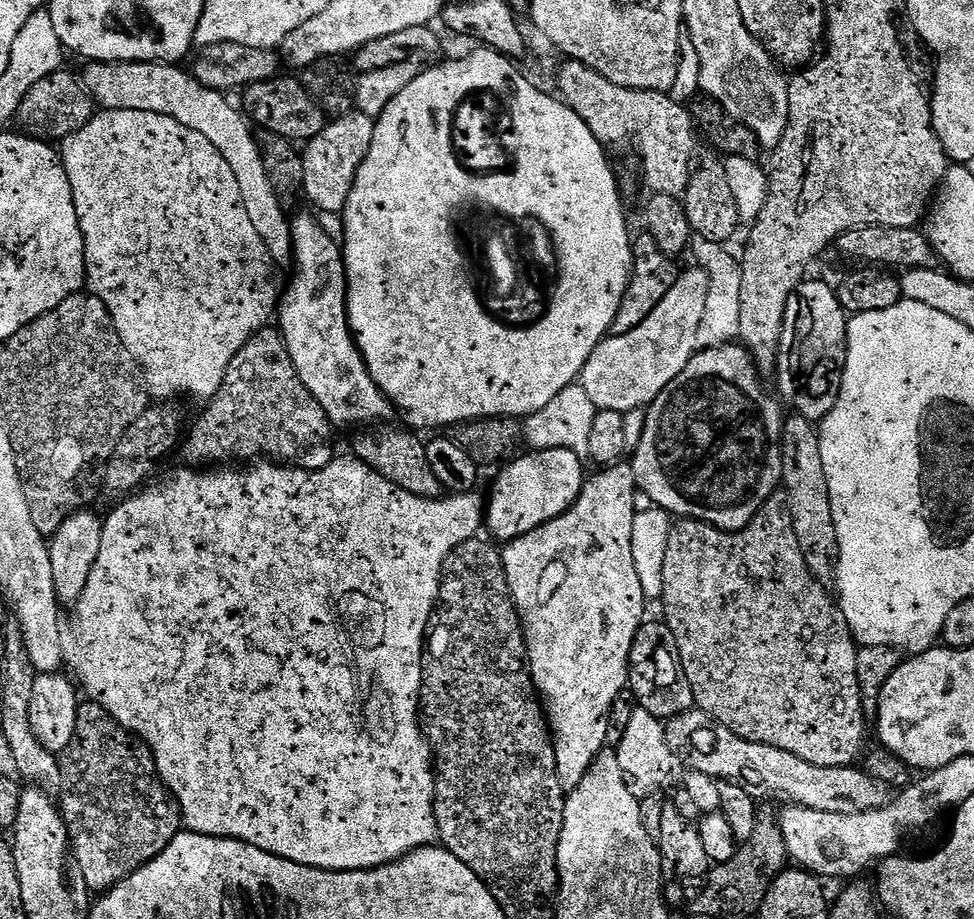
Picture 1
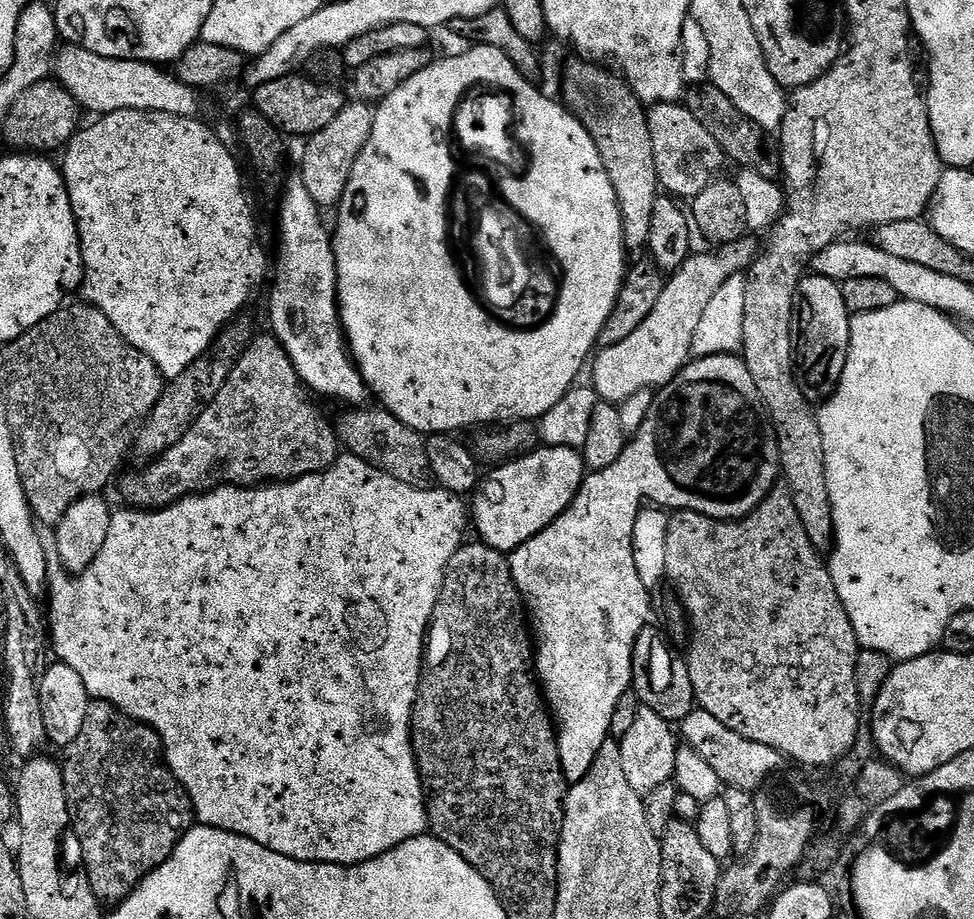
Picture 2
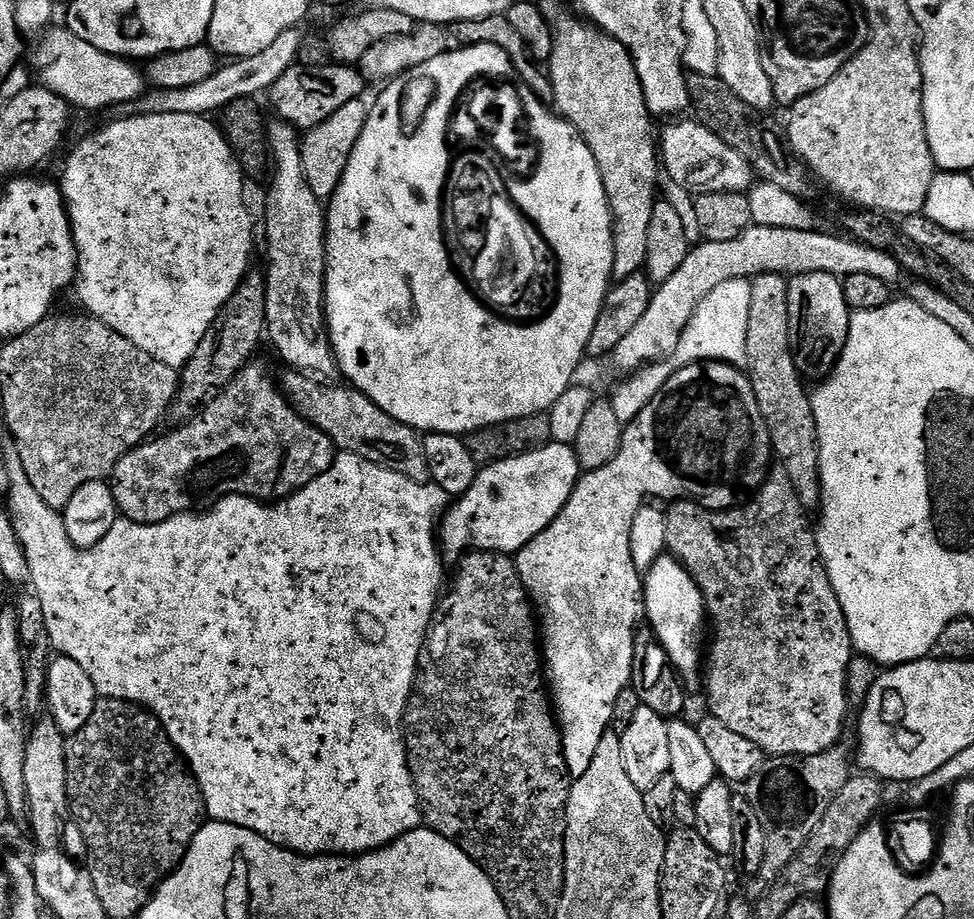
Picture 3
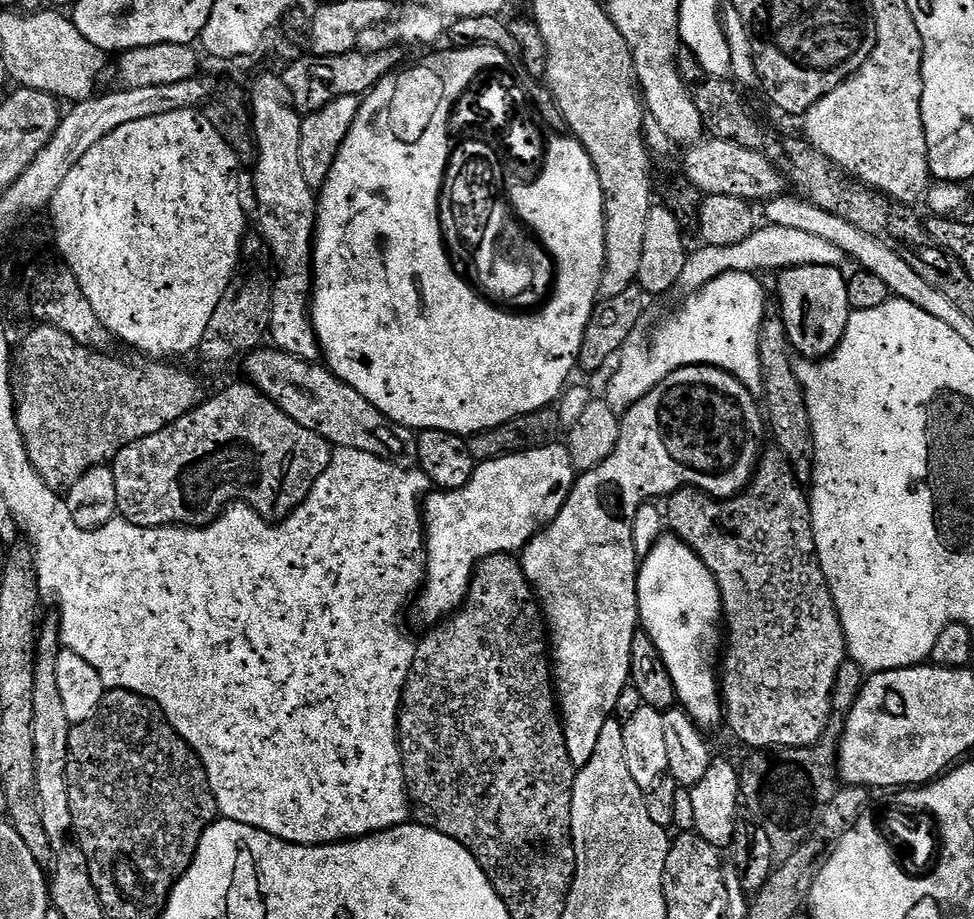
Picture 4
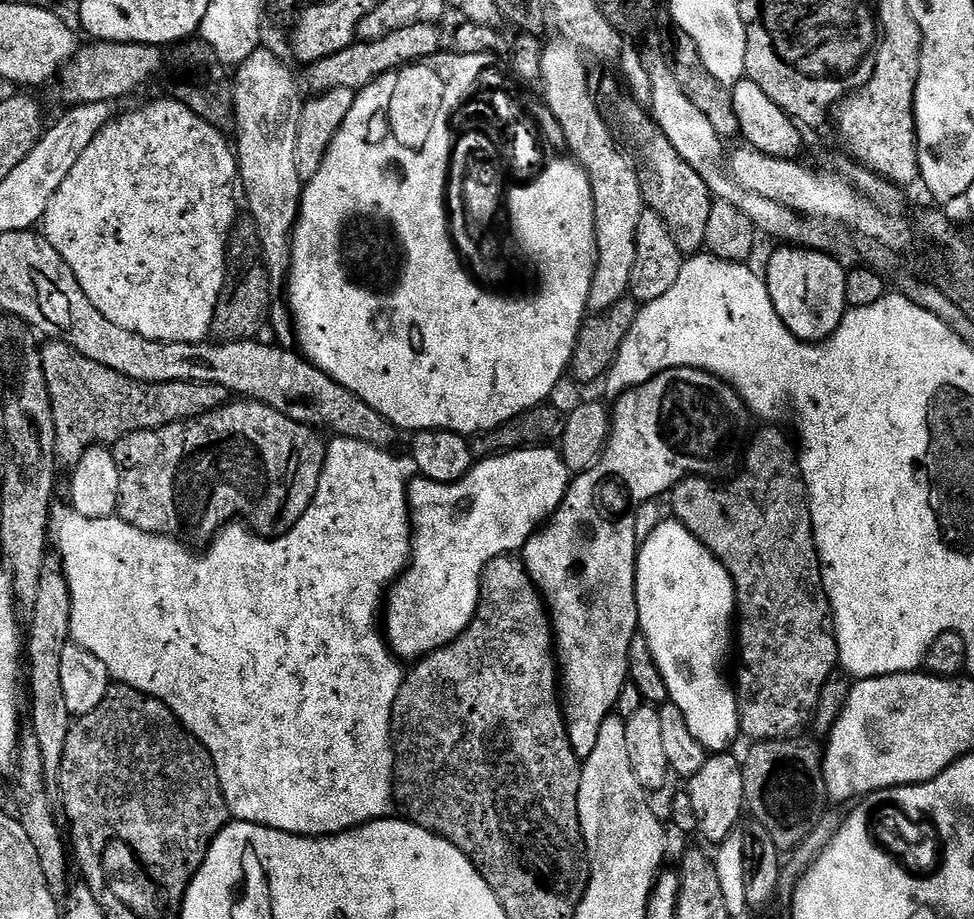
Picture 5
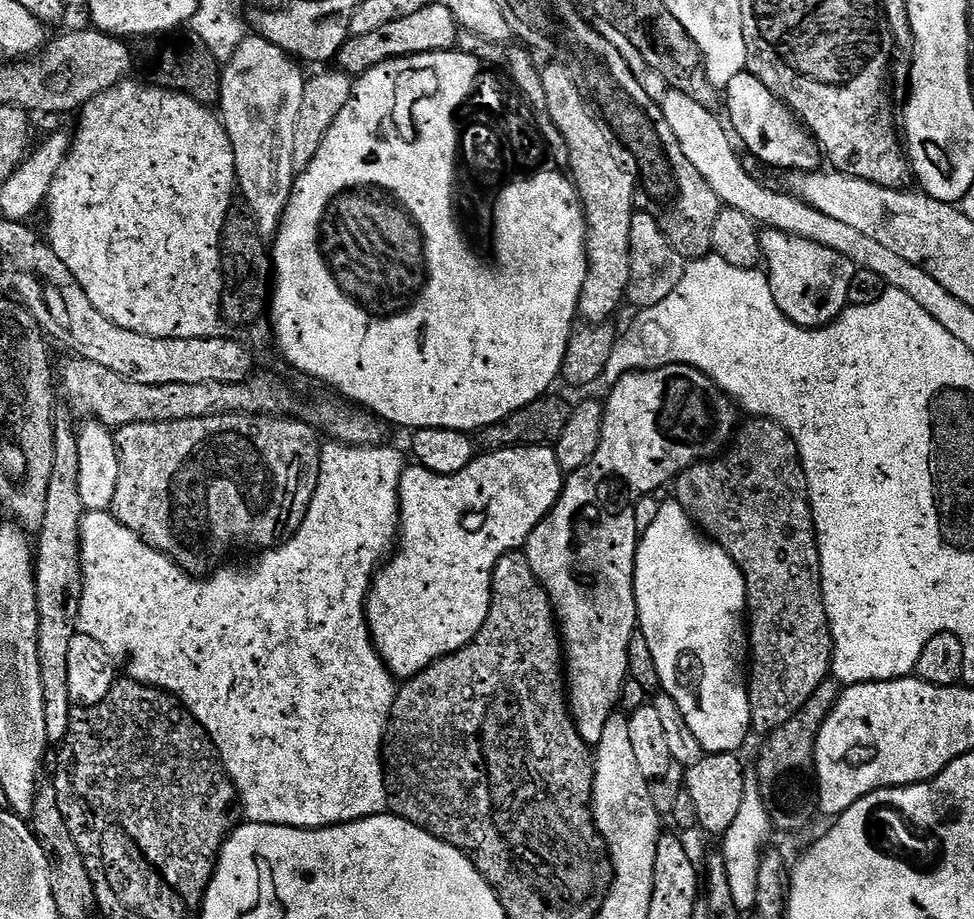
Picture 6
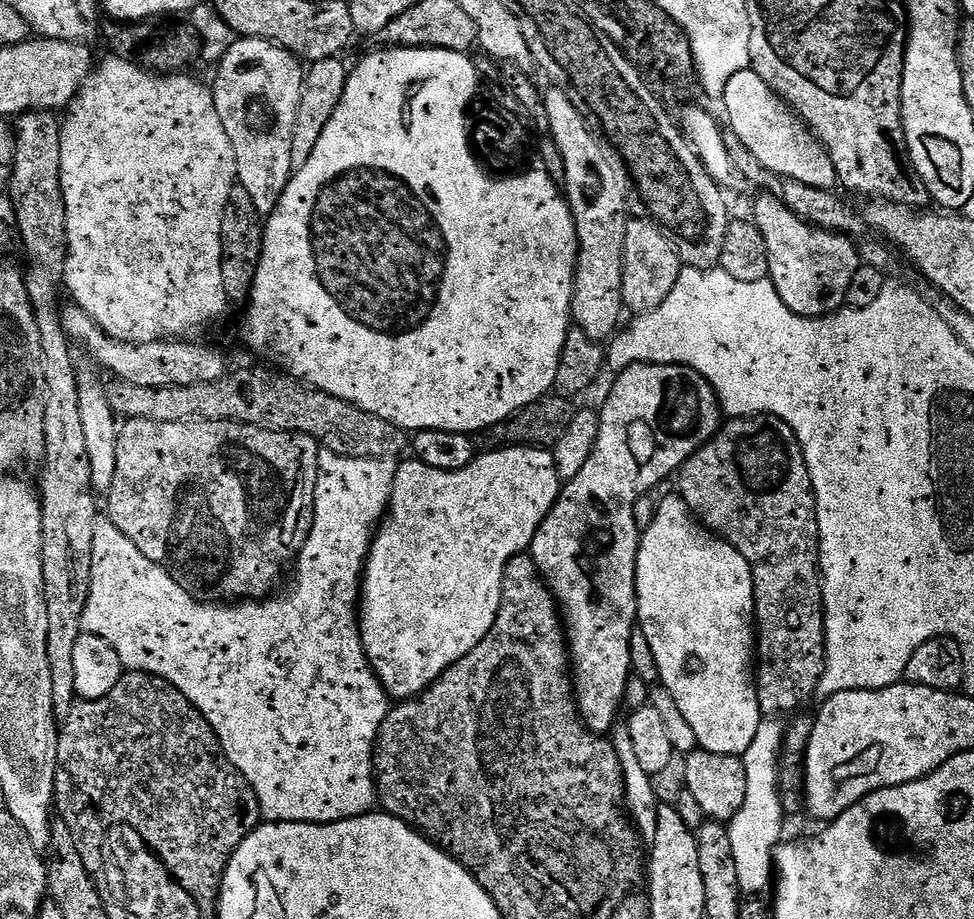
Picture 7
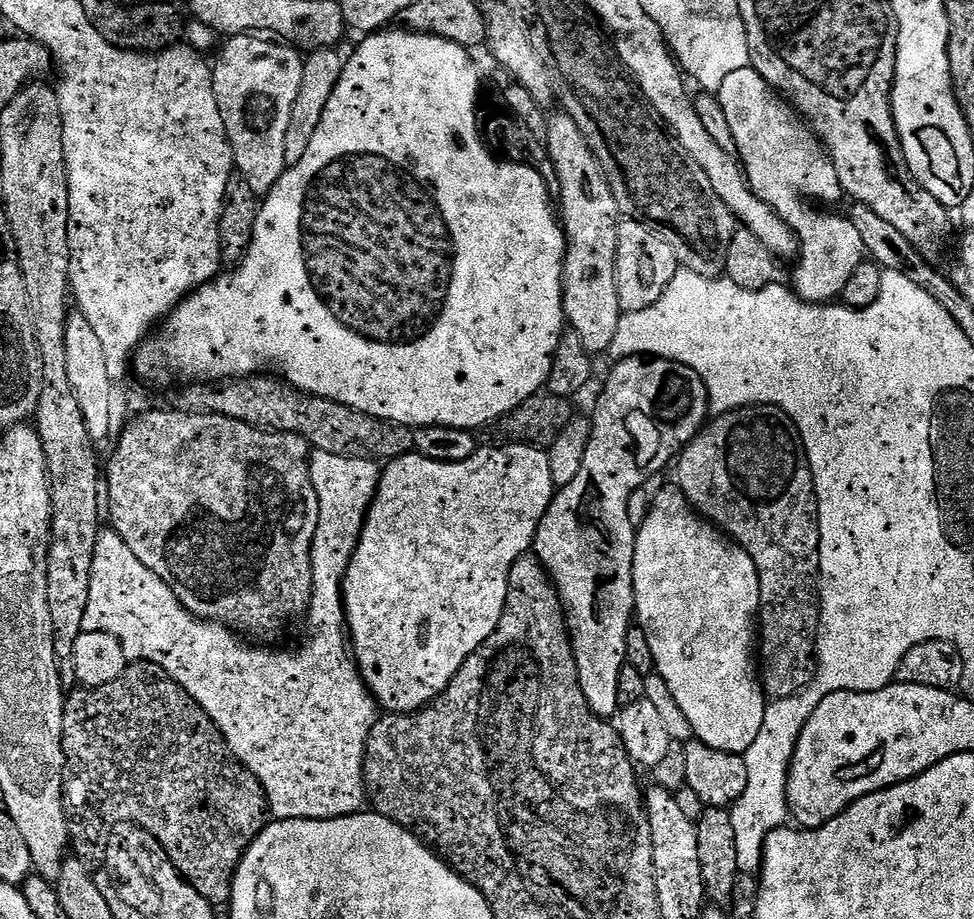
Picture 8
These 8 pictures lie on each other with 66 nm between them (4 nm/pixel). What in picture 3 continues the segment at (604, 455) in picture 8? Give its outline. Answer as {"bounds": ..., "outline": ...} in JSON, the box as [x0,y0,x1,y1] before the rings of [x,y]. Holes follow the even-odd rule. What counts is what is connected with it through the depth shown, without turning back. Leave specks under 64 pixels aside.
{"bounds":[515,360,774,778],"outline":[[[709,360],[677,367],[676,373],[664,383],[662,390],[654,394],[650,406],[646,406],[646,410],[642,410],[642,414],[634,418],[634,422],[627,424],[622,434],[622,446],[618,454],[614,454],[614,458],[606,466],[593,472],[584,472],[580,481],[574,486],[566,506],[558,514],[558,518],[554,518],[554,522],[546,526],[546,530],[542,530],[542,534],[535,536],[521,552],[515,553],[516,569],[528,592],[528,599],[534,605],[535,615],[538,617],[538,632],[542,637],[542,668],[550,677],[550,696],[554,701],[554,715],[558,721],[560,741],[569,777],[575,778],[586,774],[590,762],[594,762],[594,753],[598,751],[598,742],[602,742],[602,734],[613,727],[614,701],[618,699],[618,694],[622,694],[622,690],[632,683],[634,638],[638,631],[636,619],[641,619],[644,610],[644,581],[642,573],[635,568],[634,560],[631,558],[630,532],[634,516],[646,504],[649,499],[647,496],[661,496],[664,502],[695,500],[703,508],[724,512],[727,508],[741,507],[745,501],[755,496],[756,489],[762,487],[764,481],[768,479],[773,464],[774,453],[770,442],[770,430],[766,430],[762,410],[758,410],[758,398],[752,393],[752,384],[747,375],[737,365],[724,364],[721,360]]]}

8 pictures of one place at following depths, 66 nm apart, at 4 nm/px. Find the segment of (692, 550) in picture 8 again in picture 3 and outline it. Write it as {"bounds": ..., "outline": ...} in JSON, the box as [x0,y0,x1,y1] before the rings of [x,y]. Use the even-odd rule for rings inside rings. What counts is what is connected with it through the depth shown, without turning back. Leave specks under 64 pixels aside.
{"bounds":[644,554,706,686],"outline":[[[671,554],[660,555],[653,563],[644,581],[644,610],[648,616],[647,623],[656,635],[660,645],[666,650],[670,662],[680,673],[683,683],[691,686],[697,683],[698,673],[702,668],[702,644],[700,635],[705,635],[706,613],[704,610],[704,595],[694,582],[694,578],[683,568]]]}

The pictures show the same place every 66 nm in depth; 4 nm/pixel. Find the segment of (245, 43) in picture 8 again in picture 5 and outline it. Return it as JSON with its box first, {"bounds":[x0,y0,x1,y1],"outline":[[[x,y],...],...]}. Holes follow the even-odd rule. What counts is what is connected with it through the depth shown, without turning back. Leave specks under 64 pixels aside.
{"bounds":[234,46,302,286],"outline":[[[261,46],[243,57],[239,61],[240,69],[234,72],[234,151],[242,196],[248,199],[246,212],[258,226],[262,238],[268,277],[273,285],[280,286],[287,281],[292,266],[292,233],[296,231],[296,219],[300,216],[302,182],[294,162],[294,146],[298,142],[302,88],[297,73],[295,76],[266,48]]]}

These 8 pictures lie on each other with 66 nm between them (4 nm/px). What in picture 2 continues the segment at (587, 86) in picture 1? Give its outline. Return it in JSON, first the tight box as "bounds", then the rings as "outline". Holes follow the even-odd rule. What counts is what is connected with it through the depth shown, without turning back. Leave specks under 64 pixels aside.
{"bounds":[648,103,726,202],"outline":[[[683,103],[655,105],[648,112],[648,125],[659,187],[673,198],[691,202],[705,186],[712,183],[719,173],[716,171],[726,164],[724,151],[714,138],[710,138],[710,130],[706,130],[706,126],[702,126],[702,122],[698,122],[698,118],[694,118]]]}

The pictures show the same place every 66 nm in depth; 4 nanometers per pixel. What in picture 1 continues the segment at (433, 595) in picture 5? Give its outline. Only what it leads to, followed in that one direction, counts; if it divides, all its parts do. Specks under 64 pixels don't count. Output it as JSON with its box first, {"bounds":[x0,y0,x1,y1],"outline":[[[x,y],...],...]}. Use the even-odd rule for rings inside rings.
{"bounds":[486,448,586,542],"outline":[[[541,448],[539,450],[532,450],[527,453],[529,456],[523,456],[523,454],[517,455],[511,462],[503,465],[499,469],[500,477],[496,480],[496,485],[492,488],[492,493],[487,493],[486,496],[486,528],[487,531],[492,531],[497,536],[495,539],[500,542],[507,542],[510,540],[517,540],[522,534],[530,534],[530,530],[538,530],[538,526],[542,526],[546,522],[551,520],[557,520],[563,512],[570,505],[575,504],[578,494],[584,489],[584,481],[586,479],[586,471],[584,472],[584,464],[582,461],[581,453],[572,452],[568,448]]]}

